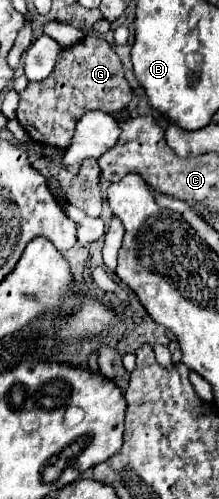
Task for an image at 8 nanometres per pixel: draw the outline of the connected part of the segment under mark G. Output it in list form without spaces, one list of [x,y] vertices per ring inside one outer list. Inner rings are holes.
[[[84,36],[80,42],[64,48],[56,60],[52,74],[42,82],[30,82],[20,92],[16,118],[34,142],[66,148],[74,134],[74,124],[90,110],[108,114],[128,106],[132,88],[124,78],[124,70],[112,44],[100,36]]]

